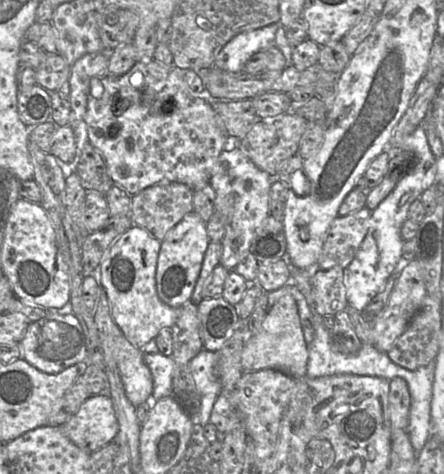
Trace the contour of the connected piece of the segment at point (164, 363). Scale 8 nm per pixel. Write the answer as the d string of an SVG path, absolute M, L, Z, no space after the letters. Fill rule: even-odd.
M152 339L140 348L144 353L144 361L153 377L152 406L163 398L173 395L174 360L159 352L156 340Z

